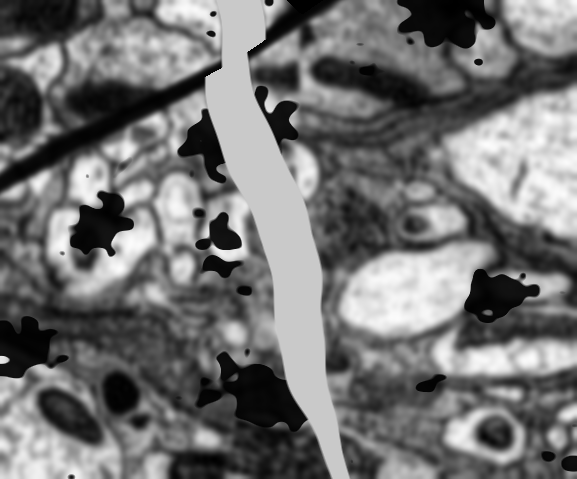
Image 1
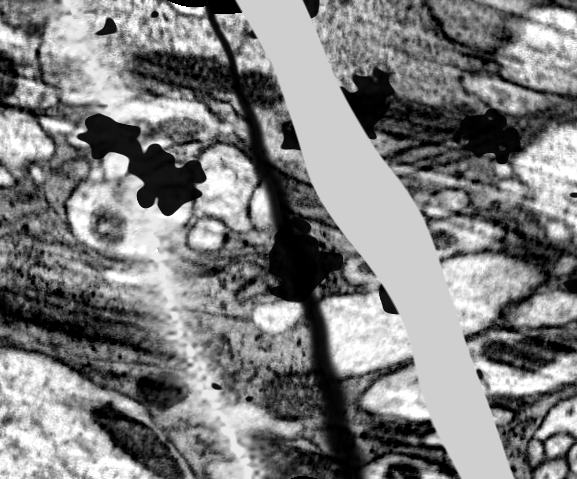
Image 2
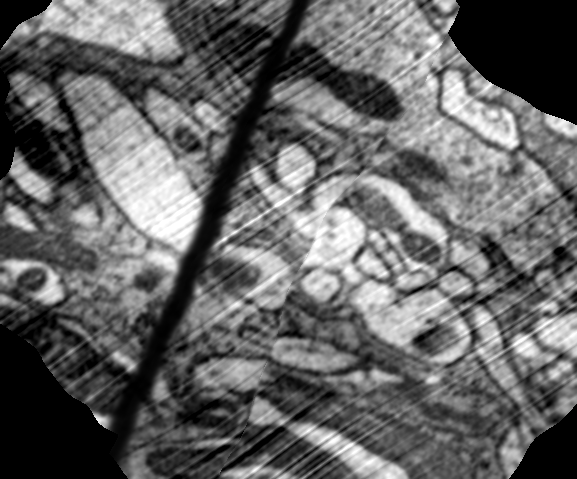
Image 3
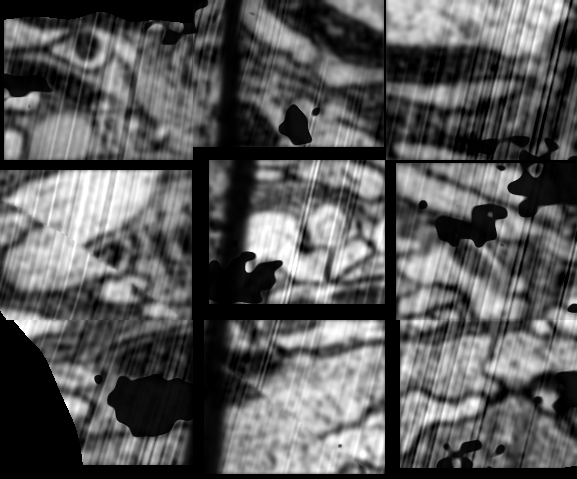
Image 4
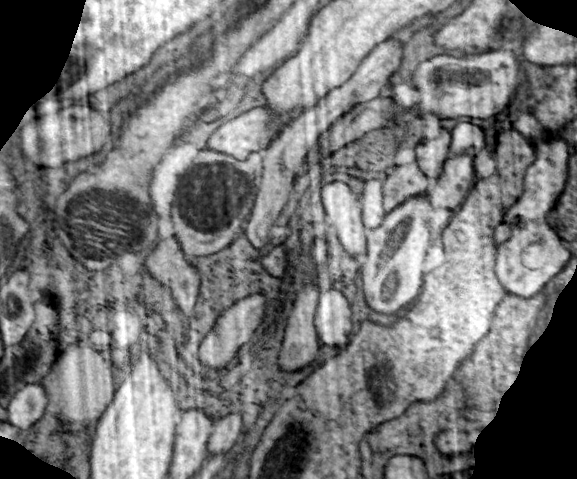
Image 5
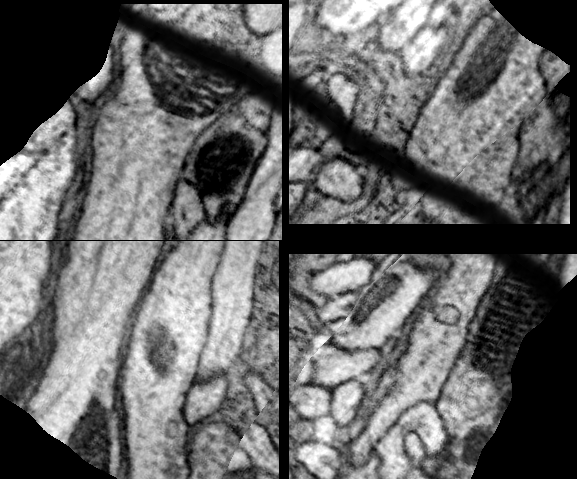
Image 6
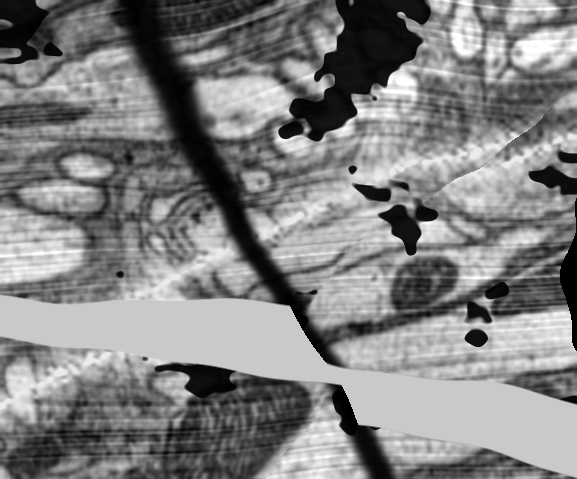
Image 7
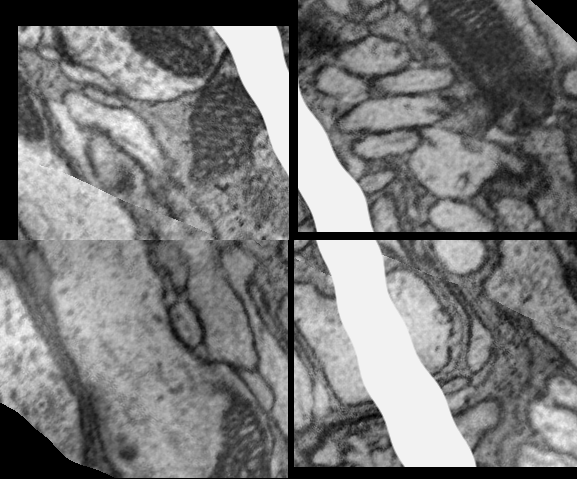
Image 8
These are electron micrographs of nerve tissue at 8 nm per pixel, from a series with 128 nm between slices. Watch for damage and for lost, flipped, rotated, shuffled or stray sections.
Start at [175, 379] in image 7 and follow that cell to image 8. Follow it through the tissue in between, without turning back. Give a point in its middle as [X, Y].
[330, 452]

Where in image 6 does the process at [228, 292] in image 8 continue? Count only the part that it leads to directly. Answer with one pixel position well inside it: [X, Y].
[170, 327]

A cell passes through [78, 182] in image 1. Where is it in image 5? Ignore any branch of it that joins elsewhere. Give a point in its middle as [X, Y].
[466, 139]

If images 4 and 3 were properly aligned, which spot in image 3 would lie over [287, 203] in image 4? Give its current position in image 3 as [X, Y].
[296, 233]

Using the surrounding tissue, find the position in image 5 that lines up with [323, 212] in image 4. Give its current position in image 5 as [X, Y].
[328, 185]

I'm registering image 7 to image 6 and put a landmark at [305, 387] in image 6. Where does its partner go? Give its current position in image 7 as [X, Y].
[408, 112]

